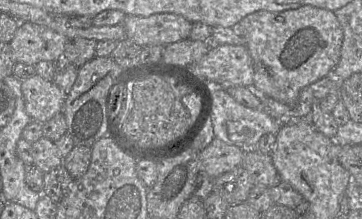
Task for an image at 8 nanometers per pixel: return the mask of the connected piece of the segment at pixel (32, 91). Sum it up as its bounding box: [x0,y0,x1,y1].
[21,74,66,123]

